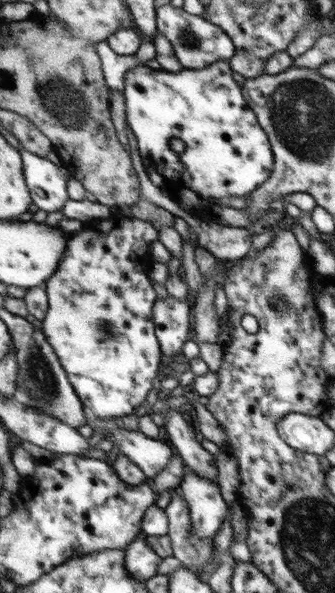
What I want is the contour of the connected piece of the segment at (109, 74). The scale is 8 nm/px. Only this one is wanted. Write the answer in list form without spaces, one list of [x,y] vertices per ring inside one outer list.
[[[104,41],[94,45],[94,49],[99,54],[101,60],[101,70],[103,70],[103,78],[105,84],[115,91],[123,92],[124,88],[124,72],[137,66],[135,55],[121,56],[115,54]]]

